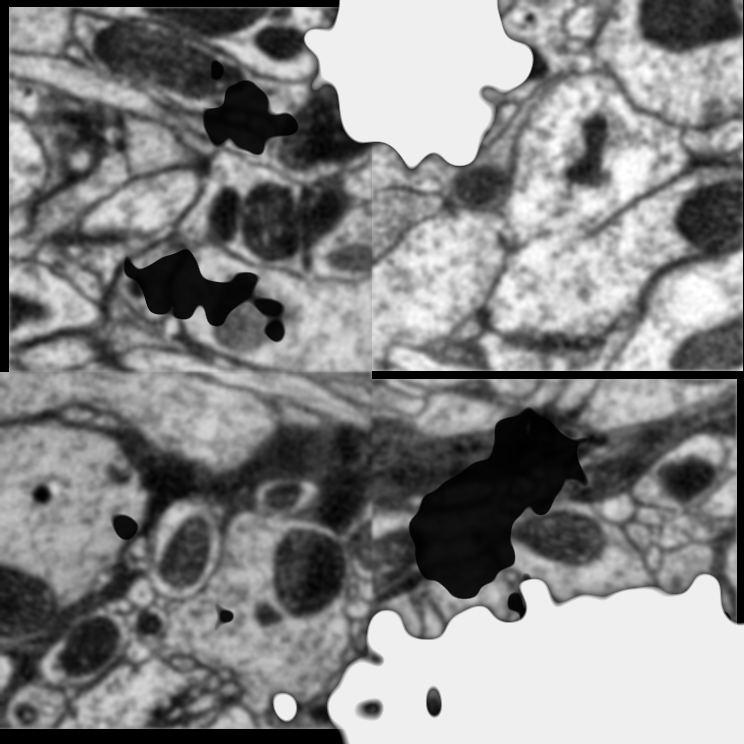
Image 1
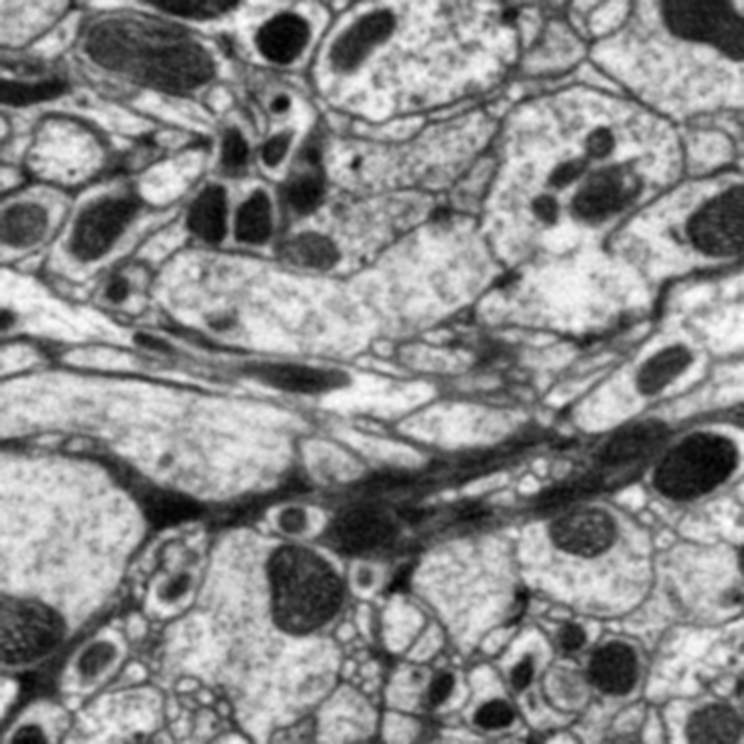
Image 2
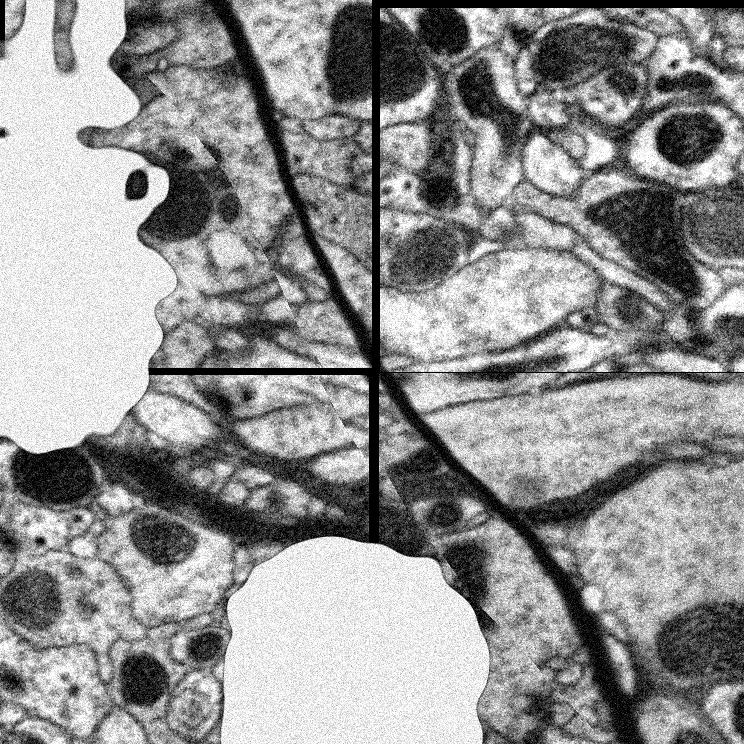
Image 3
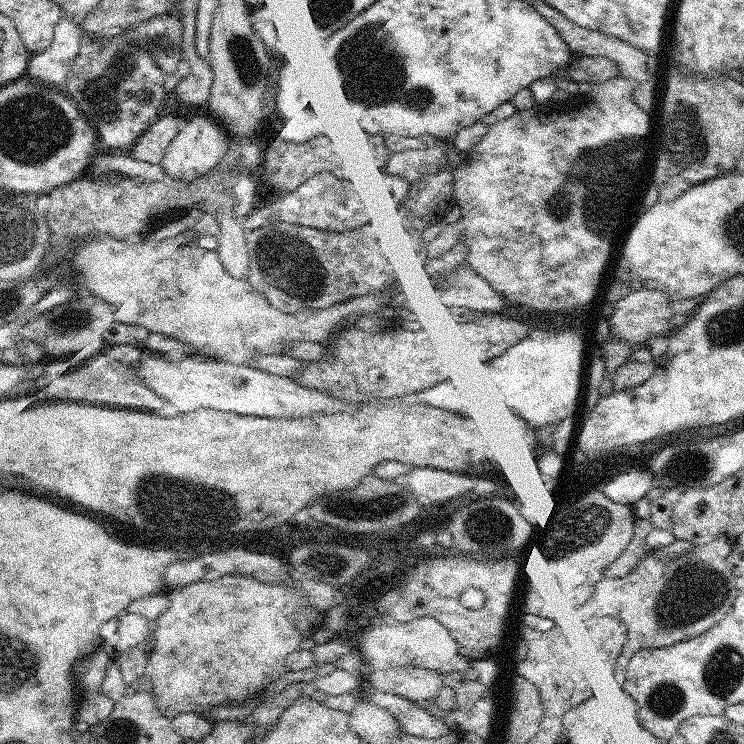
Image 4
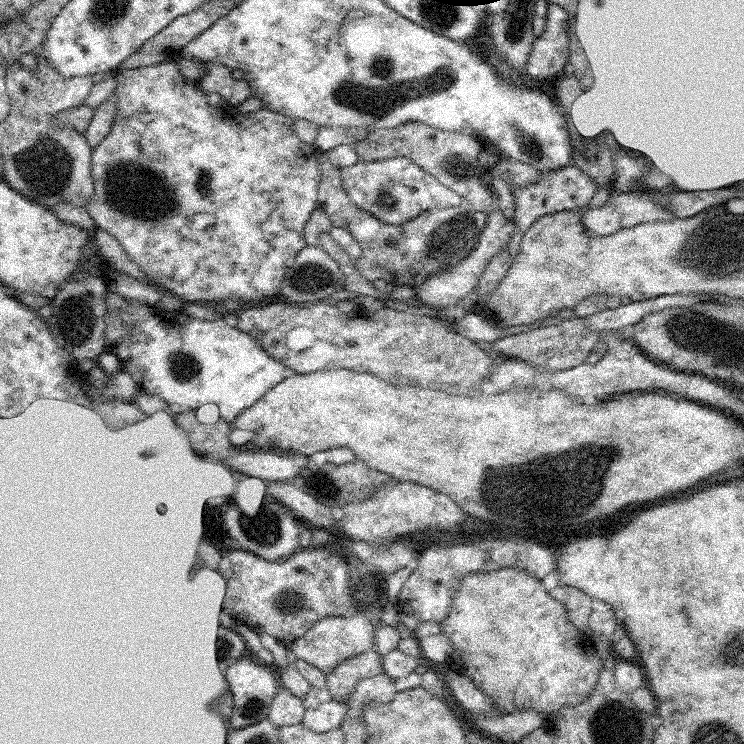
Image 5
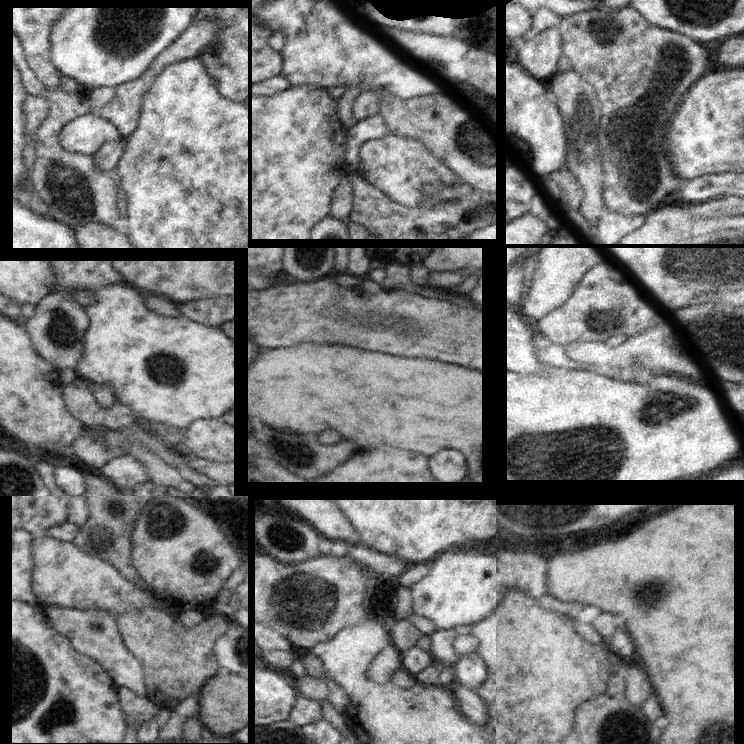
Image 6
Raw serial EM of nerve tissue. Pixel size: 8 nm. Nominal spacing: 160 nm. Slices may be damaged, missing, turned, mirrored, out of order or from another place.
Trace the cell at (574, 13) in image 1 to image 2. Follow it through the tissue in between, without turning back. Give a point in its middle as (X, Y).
(612, 14)

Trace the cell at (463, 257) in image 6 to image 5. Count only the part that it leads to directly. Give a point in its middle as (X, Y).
(448, 289)

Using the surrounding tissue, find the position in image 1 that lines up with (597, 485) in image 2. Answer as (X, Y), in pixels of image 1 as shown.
(590, 492)

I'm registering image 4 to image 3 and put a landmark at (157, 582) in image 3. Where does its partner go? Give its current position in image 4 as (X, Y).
(576, 572)

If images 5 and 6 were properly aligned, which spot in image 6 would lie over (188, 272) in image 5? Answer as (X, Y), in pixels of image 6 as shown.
(180, 280)

